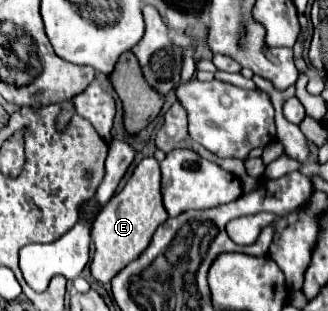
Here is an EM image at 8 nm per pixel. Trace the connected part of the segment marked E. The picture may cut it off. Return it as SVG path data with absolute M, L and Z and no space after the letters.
M150 156L136 164L132 176L126 186L116 194L106 208L96 216L92 224L92 242L94 242L94 258L90 262L90 274L100 284L110 284L110 280L126 268L132 260L136 260L144 248L148 246L154 230L168 218L162 194L160 194L160 166Z

